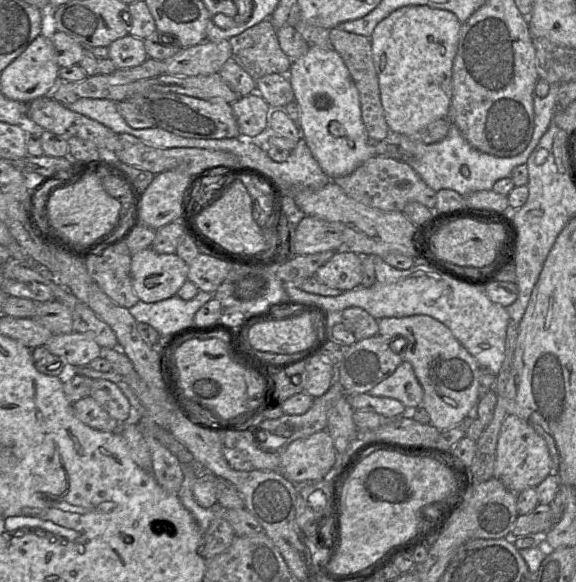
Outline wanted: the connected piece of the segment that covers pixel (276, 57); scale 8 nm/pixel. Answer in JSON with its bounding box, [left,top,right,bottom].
[229,19,292,81]

